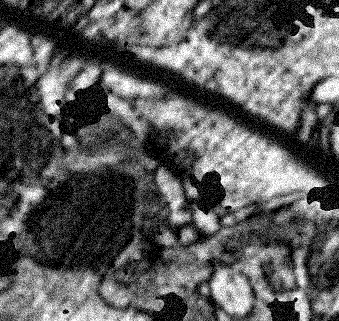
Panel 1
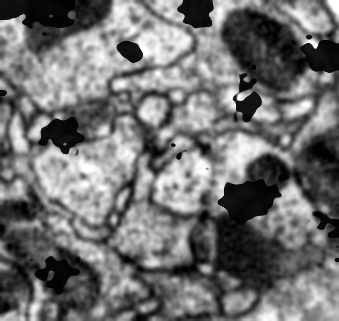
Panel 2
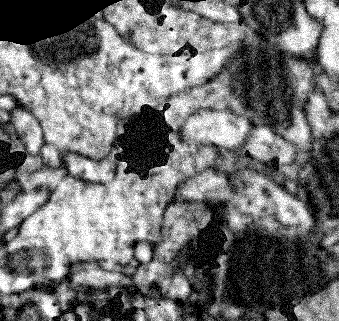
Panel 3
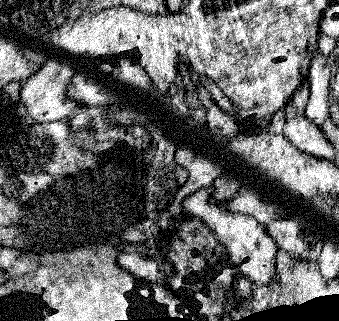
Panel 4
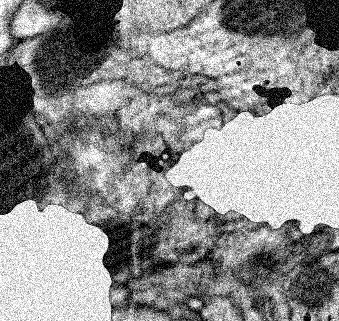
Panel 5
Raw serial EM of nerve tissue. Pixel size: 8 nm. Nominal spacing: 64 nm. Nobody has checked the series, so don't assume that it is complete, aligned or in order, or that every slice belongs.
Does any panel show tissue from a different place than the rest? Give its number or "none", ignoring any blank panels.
none

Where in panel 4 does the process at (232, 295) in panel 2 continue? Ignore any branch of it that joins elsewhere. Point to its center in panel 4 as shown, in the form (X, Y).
(143, 268)

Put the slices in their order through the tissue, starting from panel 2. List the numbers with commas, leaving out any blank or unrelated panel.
2, 5, 3, 1, 4

